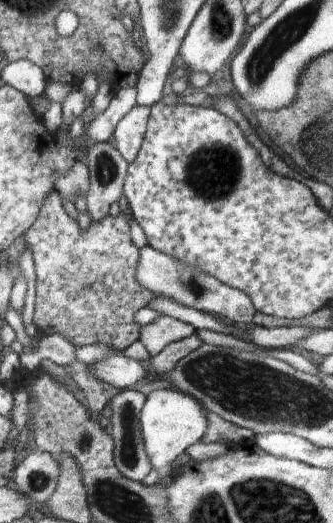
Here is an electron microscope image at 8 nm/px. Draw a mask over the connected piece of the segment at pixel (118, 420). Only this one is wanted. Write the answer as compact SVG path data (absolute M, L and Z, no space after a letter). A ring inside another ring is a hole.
M126 388L107 404L111 406L111 424L113 425L112 437L114 440L114 465L116 469L126 478L133 482L141 483L152 470L152 463L146 455L142 436L140 433L140 412L142 411L146 396L132 388Z

